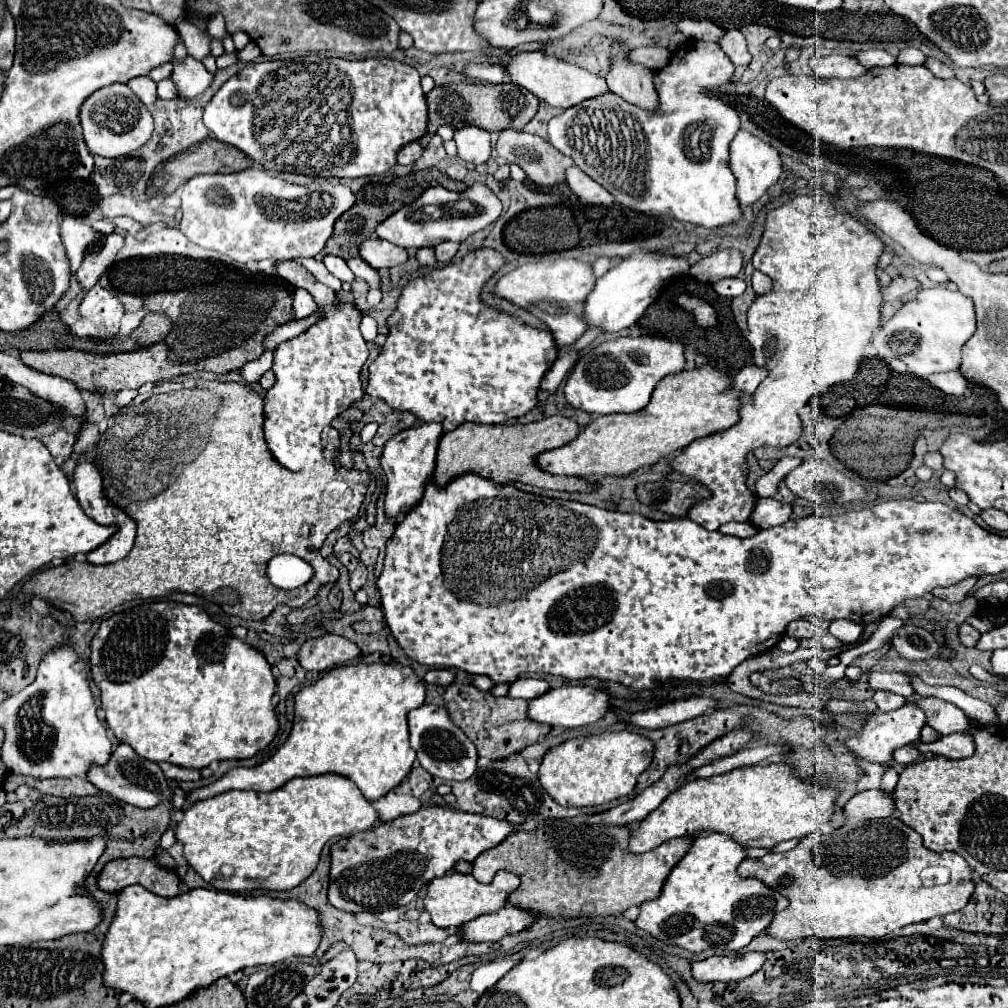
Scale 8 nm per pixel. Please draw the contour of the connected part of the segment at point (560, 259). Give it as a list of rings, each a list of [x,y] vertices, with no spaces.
[[[580,247],[546,253],[543,259],[521,265],[515,271],[503,275],[495,287],[497,295],[513,301],[515,305],[545,321],[559,347],[571,347],[587,331],[587,321],[583,321],[583,301],[595,285],[595,273],[589,263],[575,259],[577,248]]]

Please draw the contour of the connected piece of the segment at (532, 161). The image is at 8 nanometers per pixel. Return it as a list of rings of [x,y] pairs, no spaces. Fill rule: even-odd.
[[[513,129],[499,131],[499,139],[497,139],[495,149],[497,149],[499,157],[503,157],[509,163],[517,163],[527,173],[527,177],[541,187],[551,187],[551,185],[563,183],[565,181],[565,169],[573,165],[573,161],[567,155],[559,153],[549,141],[545,141],[539,135],[529,135],[523,131],[513,131]]]

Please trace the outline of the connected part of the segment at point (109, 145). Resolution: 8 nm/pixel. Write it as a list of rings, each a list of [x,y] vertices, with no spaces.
[[[113,83],[91,93],[91,97],[87,97],[79,109],[79,123],[89,151],[107,159],[133,155],[143,143],[151,139],[153,133],[153,117],[149,109],[125,83]]]

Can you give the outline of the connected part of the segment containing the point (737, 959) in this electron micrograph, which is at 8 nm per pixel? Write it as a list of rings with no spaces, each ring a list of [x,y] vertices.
[[[741,953],[741,955],[713,955],[693,963],[693,977],[701,983],[709,981],[739,981],[757,973],[767,961],[765,953]]]

